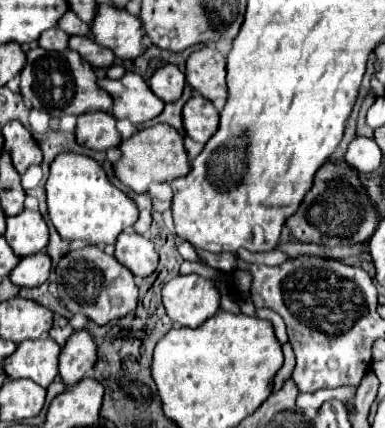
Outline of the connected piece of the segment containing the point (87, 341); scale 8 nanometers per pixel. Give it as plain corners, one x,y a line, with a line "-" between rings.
79,330
67,340
59,354
59,376
65,388
77,384
91,374
97,362
97,346
89,332

